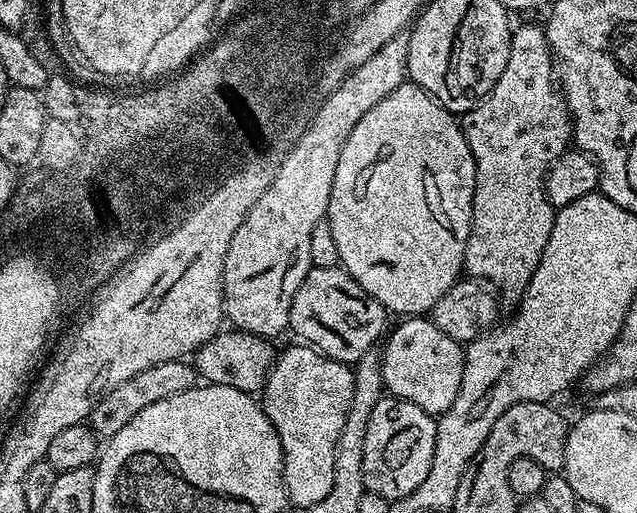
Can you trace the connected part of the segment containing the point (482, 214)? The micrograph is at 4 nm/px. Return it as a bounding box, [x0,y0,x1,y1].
[461,26,572,305]

